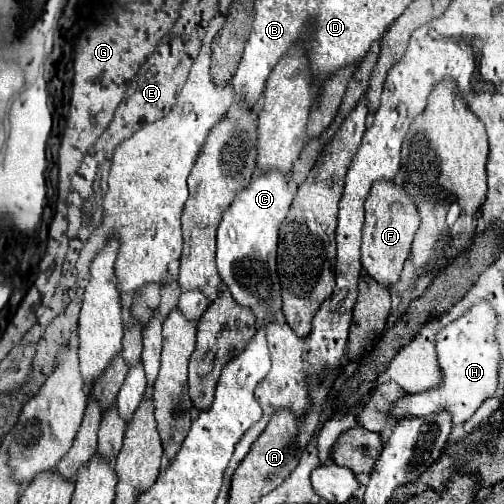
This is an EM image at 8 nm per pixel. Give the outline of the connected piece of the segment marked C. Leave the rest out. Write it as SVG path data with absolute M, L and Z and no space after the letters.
M269 169L265 173L257 173L251 183L235 195L233 205L229 205L217 229L219 275L229 287L233 299L239 305L253 309L257 319L267 321L273 313L281 311L281 291L275 263L277 239L293 197L293 189L289 189L287 175L283 171Z

